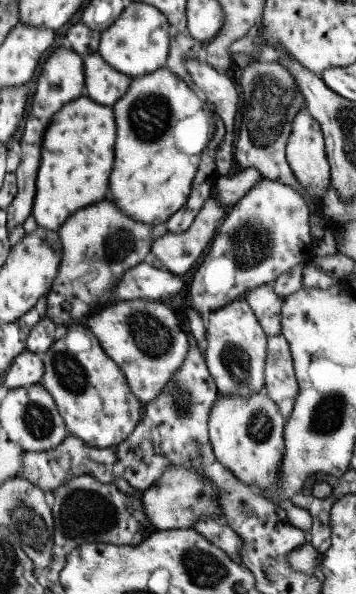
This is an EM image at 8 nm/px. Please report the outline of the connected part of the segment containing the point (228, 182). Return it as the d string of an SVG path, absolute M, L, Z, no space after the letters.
M245 167L244 170L232 177L219 176L216 180L212 180L210 185L214 189L216 201L229 207L243 197L261 178L263 178L262 175L256 169Z

